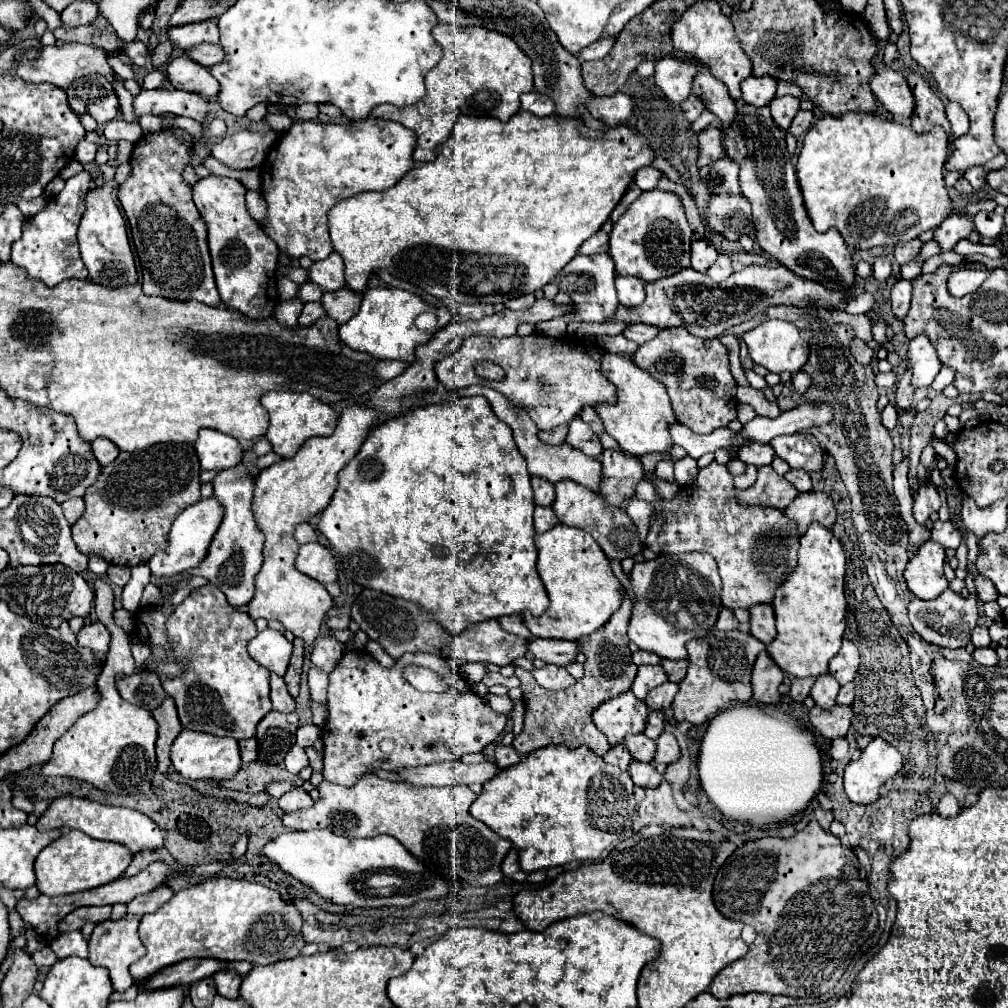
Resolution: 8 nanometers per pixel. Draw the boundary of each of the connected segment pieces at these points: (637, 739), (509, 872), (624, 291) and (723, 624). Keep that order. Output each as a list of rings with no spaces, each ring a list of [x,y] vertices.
[[[632,734],[624,738],[624,744],[628,746],[630,754],[634,760],[640,762],[652,762],[654,752],[656,752],[656,742],[652,742],[650,738],[646,738],[644,734]]]
[[[510,850],[508,856],[504,858],[502,862],[502,872],[506,878],[510,880],[516,880],[516,882],[524,882],[526,880],[526,874],[520,870],[520,866],[516,864],[516,850]]]
[[[616,276],[618,300],[626,308],[640,306],[644,302],[644,282],[634,276]]]
[[[720,608],[720,616],[716,620],[716,628],[718,630],[734,630],[734,628],[738,628],[738,620],[732,616],[732,612],[728,608]]]

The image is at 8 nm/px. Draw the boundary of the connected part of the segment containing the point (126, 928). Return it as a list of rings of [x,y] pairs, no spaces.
[[[128,916],[128,918],[122,918],[122,920],[106,920],[102,924],[98,924],[90,936],[90,942],[88,942],[88,960],[96,966],[104,966],[108,968],[110,972],[110,980],[112,980],[112,988],[114,992],[126,992],[134,982],[132,982],[132,976],[128,972],[130,964],[140,960],[146,952],[146,948],[142,946],[140,938],[138,938],[138,922],[140,918],[138,916]]]

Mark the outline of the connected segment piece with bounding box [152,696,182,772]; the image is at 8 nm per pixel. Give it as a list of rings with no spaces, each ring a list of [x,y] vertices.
[[[170,696],[164,698],[164,704],[152,712],[154,720],[158,722],[158,740],[156,740],[156,756],[158,756],[158,772],[166,772],[170,766],[170,746],[174,738],[180,734],[182,724],[176,714],[174,700]]]

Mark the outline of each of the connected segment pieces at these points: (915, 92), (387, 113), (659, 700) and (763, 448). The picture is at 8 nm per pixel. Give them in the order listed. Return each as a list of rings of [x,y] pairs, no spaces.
[[[904,70],[904,78],[912,88],[912,96],[916,98],[914,114],[910,116],[910,126],[916,132],[928,132],[934,126],[942,126],[950,134],[950,124],[944,114],[944,104],[928,84],[928,80],[920,72]]]
[[[438,24],[432,30],[434,40],[442,46],[444,56],[442,60],[426,74],[426,96],[418,100],[414,106],[394,106],[394,104],[380,104],[374,108],[374,116],[382,120],[392,120],[398,122],[410,130],[416,132],[418,144],[414,150],[414,160],[418,162],[432,162],[436,158],[436,148],[448,138],[452,132],[452,126],[460,114],[470,114],[470,116],[494,116],[498,120],[510,120],[518,110],[520,110],[520,94],[532,92],[534,82],[532,82],[532,70],[530,70],[530,60],[520,52],[518,44],[496,30],[488,30],[484,26],[450,26],[450,24]]]
[[[664,682],[656,690],[648,692],[646,704],[648,704],[650,710],[666,710],[666,708],[670,708],[676,692],[678,692],[678,684],[676,682]]]
[[[750,444],[750,446],[744,446],[744,448],[740,448],[738,456],[740,456],[742,462],[754,464],[756,468],[772,464],[772,460],[774,460],[774,452],[772,452],[770,444]]]

